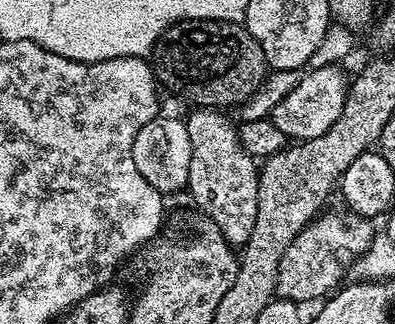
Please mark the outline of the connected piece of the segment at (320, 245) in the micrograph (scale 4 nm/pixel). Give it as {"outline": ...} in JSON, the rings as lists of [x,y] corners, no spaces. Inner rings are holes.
{"outline":[[[323,211],[292,238],[280,258],[276,293],[281,299],[292,300],[299,306],[305,305],[305,300],[321,301],[339,287],[342,271],[370,249],[376,235],[376,229],[370,225],[373,223],[367,217],[342,212]]]}

